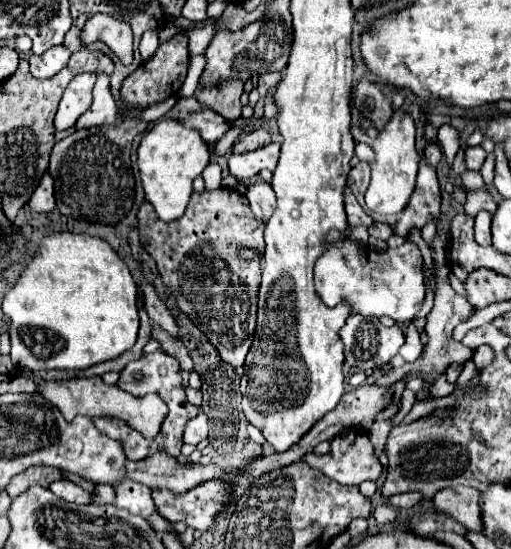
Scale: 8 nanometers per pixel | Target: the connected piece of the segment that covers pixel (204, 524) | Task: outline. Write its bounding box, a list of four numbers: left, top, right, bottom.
[153,479,233,533]

